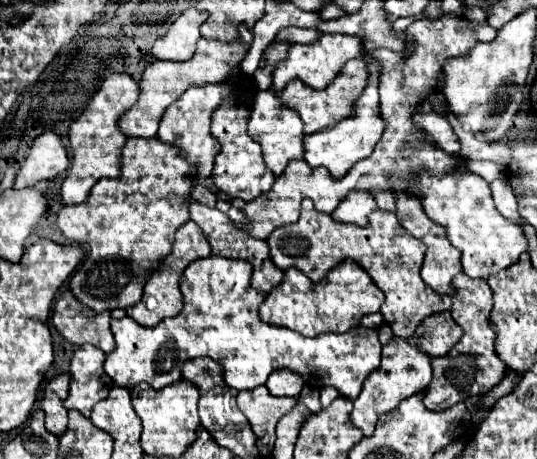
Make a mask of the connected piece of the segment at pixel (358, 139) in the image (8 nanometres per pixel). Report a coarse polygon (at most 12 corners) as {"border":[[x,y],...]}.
{"border":[[379,64],[355,116],[303,138],[305,162],[341,180],[379,142]]}

